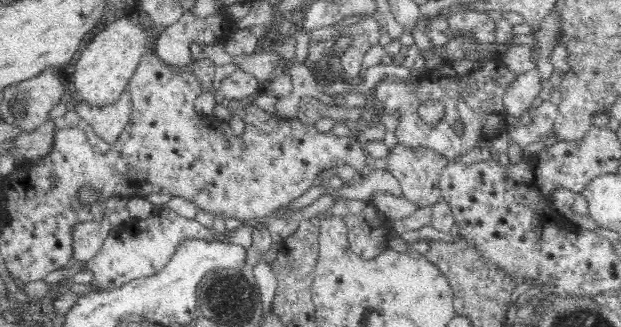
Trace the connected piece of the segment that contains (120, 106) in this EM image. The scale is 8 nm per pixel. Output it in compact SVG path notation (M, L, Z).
M128 89L113 104L107 106L89 106L85 99L76 97L76 100L76 114L93 128L95 134L109 144L115 143L130 123L132 99Z

